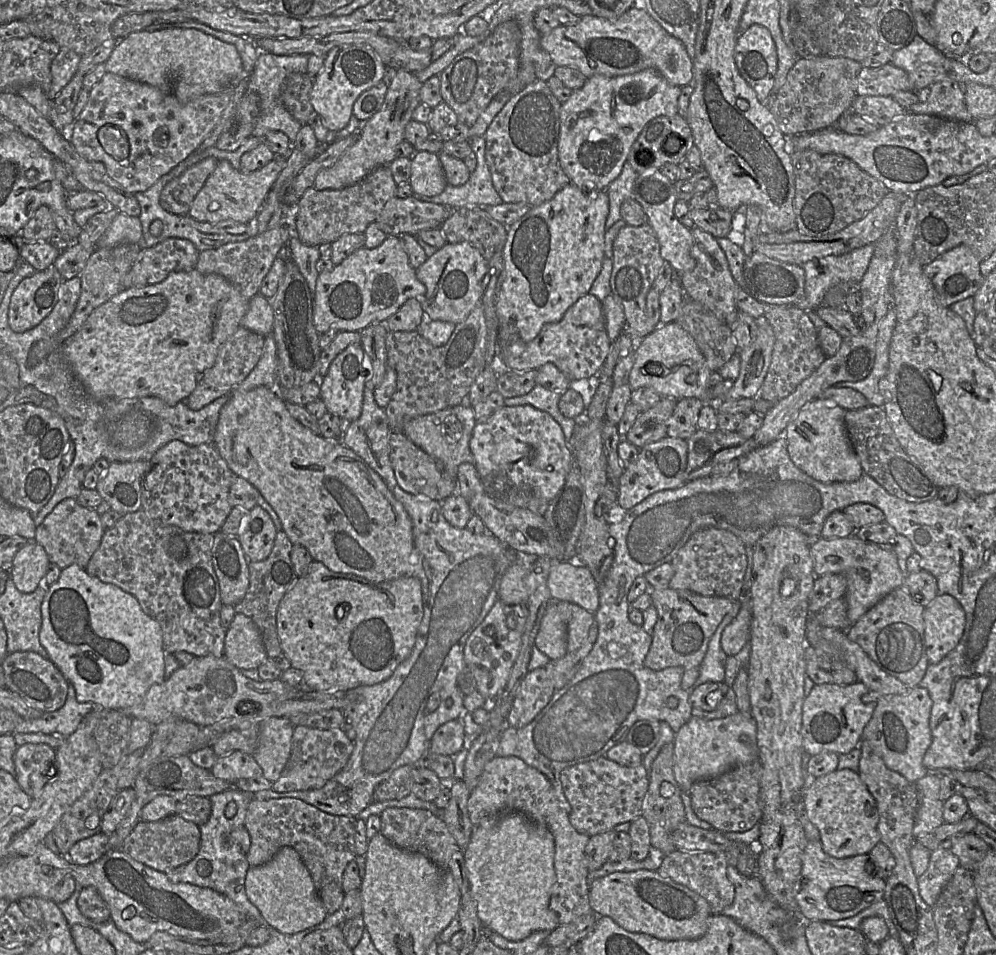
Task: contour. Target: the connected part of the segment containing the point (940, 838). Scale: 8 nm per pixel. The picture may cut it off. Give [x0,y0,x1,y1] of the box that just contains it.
[916,812,979,851]

